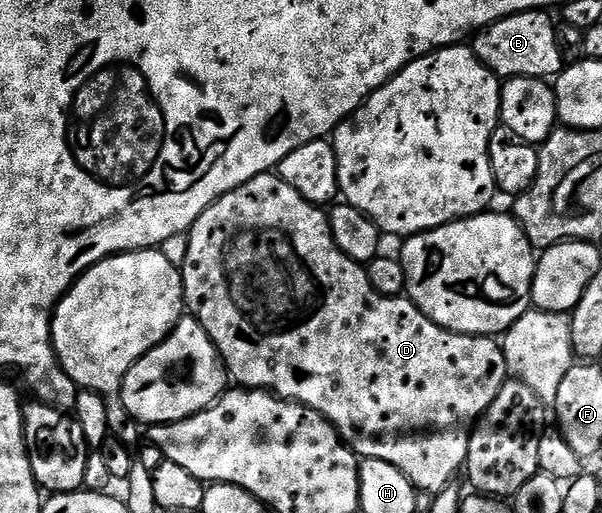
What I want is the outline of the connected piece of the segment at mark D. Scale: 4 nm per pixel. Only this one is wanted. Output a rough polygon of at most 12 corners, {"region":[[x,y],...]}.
{"region":[[279,175],[188,232],[227,375],[421,493],[509,380]]}

